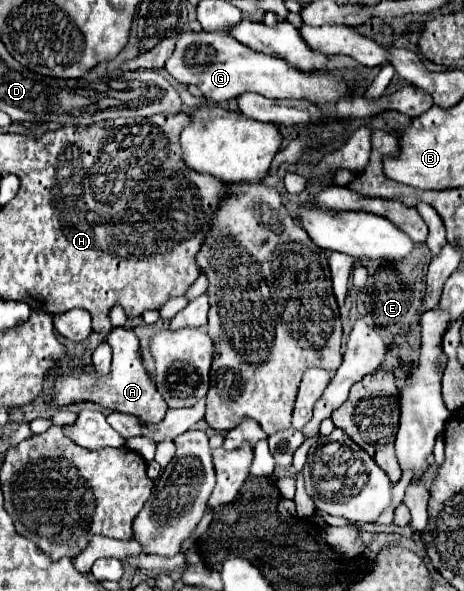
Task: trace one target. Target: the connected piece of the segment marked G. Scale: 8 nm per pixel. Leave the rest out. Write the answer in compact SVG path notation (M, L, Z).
M186 31L180 35L172 57L166 61L166 71L182 85L196 85L210 101L228 101L242 93L260 93L270 99L310 99L316 103L332 103L348 95L348 85L332 75L308 75L290 67L278 57L256 53L226 33Z

